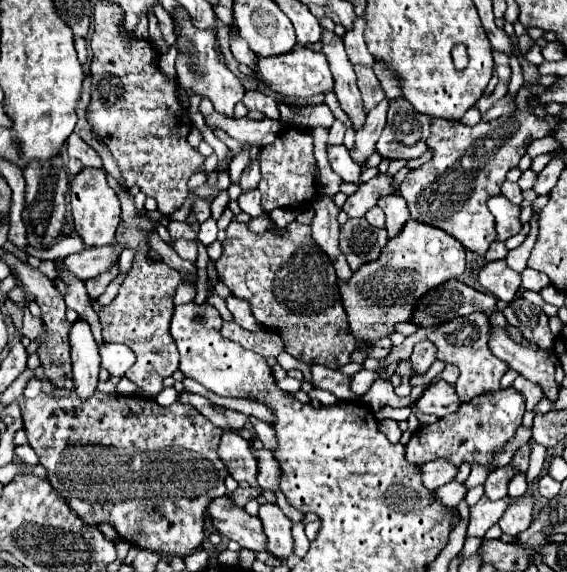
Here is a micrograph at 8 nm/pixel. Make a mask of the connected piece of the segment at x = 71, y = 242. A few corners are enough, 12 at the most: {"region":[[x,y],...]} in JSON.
{"region":[[67,216],[65,232],[55,246],[45,252],[27,248],[39,260],[55,260],[59,256],[81,252],[83,240]]}

